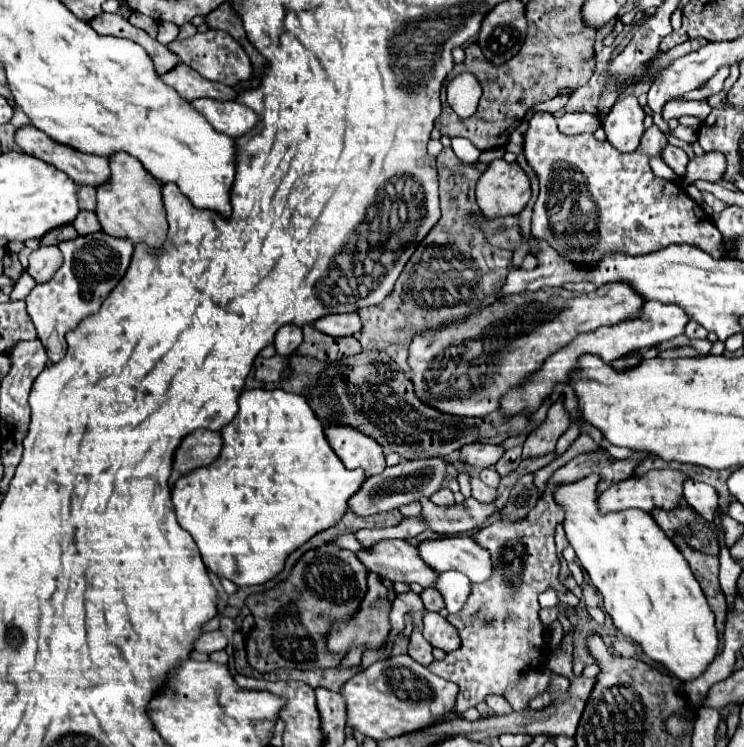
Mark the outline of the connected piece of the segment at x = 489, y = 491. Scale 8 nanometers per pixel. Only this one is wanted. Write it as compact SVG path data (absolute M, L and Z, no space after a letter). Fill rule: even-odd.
M477 477L471 479L471 487L473 487L473 497L475 497L479 503L493 503L495 497L497 497L497 489L483 485Z

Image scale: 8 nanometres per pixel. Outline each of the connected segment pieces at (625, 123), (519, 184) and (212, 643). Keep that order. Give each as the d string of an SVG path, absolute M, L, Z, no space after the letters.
M627 97L617 101L607 119L603 123L603 131L607 141L621 153L631 153L639 145L639 137L643 135L643 119L645 111L637 103L635 97Z
M497 159L477 181L477 205L487 217L517 215L531 199L531 179L521 165Z
M213 631L213 633L205 633L205 635L199 635L193 643L195 651L199 653L213 653L213 651L221 651L225 649L227 645L227 639L223 637L221 631Z

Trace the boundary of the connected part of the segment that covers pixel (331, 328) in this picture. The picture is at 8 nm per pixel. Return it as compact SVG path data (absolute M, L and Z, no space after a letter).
M333 313L315 321L313 327L333 337L355 335L361 329L361 317L357 313Z

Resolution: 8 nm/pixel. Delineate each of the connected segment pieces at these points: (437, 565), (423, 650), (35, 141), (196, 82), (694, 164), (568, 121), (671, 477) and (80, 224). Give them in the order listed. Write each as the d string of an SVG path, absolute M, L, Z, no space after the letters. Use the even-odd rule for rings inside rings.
M443 537L443 539L427 539L417 545L419 557L437 573L441 571L459 571L465 573L471 581L483 583L487 577L491 577L491 555L483 551L471 537Z
M421 611L421 613L411 613L415 627L413 627L413 633L411 633L409 655L411 655L415 661L419 661L421 665L427 667L427 665L433 661L433 653L431 653L433 647L431 647L431 643L427 643L425 637L423 637L423 625L421 625L423 613L425 613L425 611Z
M25 125L15 131L15 143L29 155L61 169L67 173L77 185L99 187L109 179L109 161L107 157L79 153L73 147L59 145L51 141L45 133L39 133L33 125Z
M177 63L171 71L163 73L161 79L165 85L173 87L187 101L193 101L199 97L209 97L209 99L217 99L217 101L233 101L237 95L237 91L233 87L203 79L203 77L199 77L199 73L195 73L191 67L187 67L183 63Z
M711 151L705 153L703 157L695 157L689 161L687 171L685 171L685 181L693 183L697 179L703 181L719 181L723 177L723 169L725 169L725 157L719 151Z
M565 113L559 117L559 131L565 135L575 133L595 133L601 127L601 121L597 115L591 113Z
M653 469L645 473L643 477L629 477L621 483L613 483L607 491L603 491L597 499L599 511L601 513L611 513L611 511L625 511L625 509L641 509L641 511L651 511L655 507L661 509L673 509L679 505L679 499L683 495L683 481L687 479L685 473L671 471L671 469Z
M79 211L79 215L73 221L73 227L77 229L77 233L95 233L101 229L93 211Z

